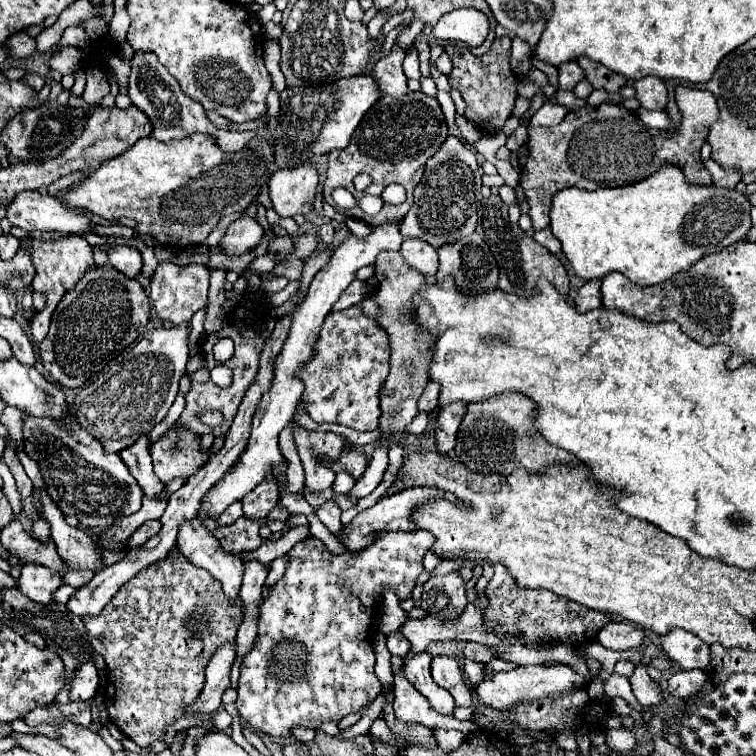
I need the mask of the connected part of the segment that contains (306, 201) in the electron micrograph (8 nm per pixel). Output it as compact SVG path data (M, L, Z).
M310 161L276 171L268 183L274 211L280 217L306 215L314 205L318 181L320 175Z

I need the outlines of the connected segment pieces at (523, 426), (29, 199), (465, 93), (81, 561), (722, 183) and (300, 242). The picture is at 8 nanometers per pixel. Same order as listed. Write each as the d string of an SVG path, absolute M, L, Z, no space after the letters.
M498 393L496 397L488 397L484 401L468 403L466 415L458 429L456 441L456 457L474 473L480 475L510 475L514 469L524 467L530 473L542 473L548 465L558 463L578 463L578 459L544 441L534 429L534 405L522 393Z
M24 191L8 205L8 221L28 233L56 231L64 235L84 235L94 231L94 223L76 209L66 207L58 197L38 191Z
M496 37L482 57L474 57L464 45L446 45L446 53L452 61L452 73L448 77L450 87L458 89L466 101L464 117L486 131L502 129L516 101L516 75L510 69L510 37Z
M42 493L44 511L40 517L44 517L50 523L52 541L58 547L58 555L72 565L72 569L100 569L100 547L96 541L84 533L84 529L70 527L64 521L62 511L54 505L54 501Z
M708 159L704 163L706 163L706 169L712 173L712 181L714 181L712 185L716 185L716 187L730 187L730 189L734 189L738 185L738 181L742 179L742 173L736 171L736 169L722 169L712 159Z
M304 233L294 241L294 255L304 261L306 257L310 257L316 251L316 247L318 247L318 237Z

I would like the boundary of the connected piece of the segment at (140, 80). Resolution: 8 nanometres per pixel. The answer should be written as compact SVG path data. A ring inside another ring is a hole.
M134 53L132 57L132 65L130 65L130 79L128 79L128 97L130 101L142 109L148 119L154 125L152 135L158 141L170 141L170 139L178 139L178 137L188 137L188 133L204 133L204 135L212 135L216 137L218 145L224 151L238 151L244 149L246 143L256 135L256 131L242 131L242 133L232 133L232 131L222 131L216 129L210 119L204 113L204 107L196 101L192 101L190 97L186 97L178 85L178 81L164 69L164 65L160 65L158 57L154 53Z

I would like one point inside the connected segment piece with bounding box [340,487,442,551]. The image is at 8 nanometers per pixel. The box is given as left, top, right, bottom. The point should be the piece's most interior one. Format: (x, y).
(392, 513)

